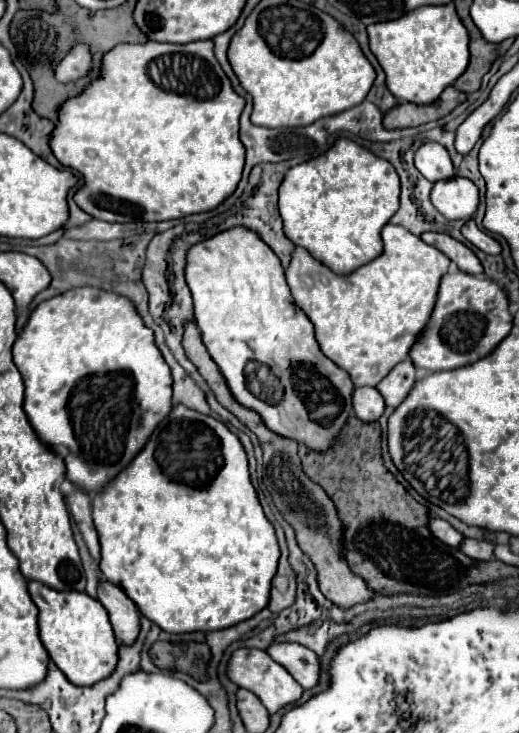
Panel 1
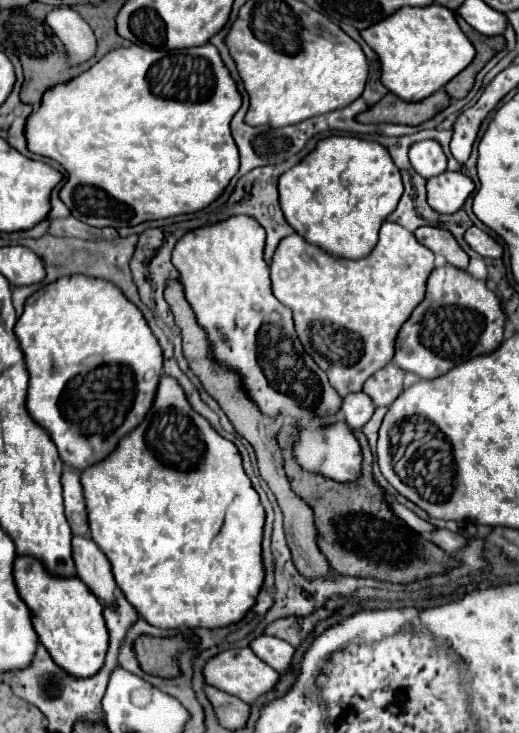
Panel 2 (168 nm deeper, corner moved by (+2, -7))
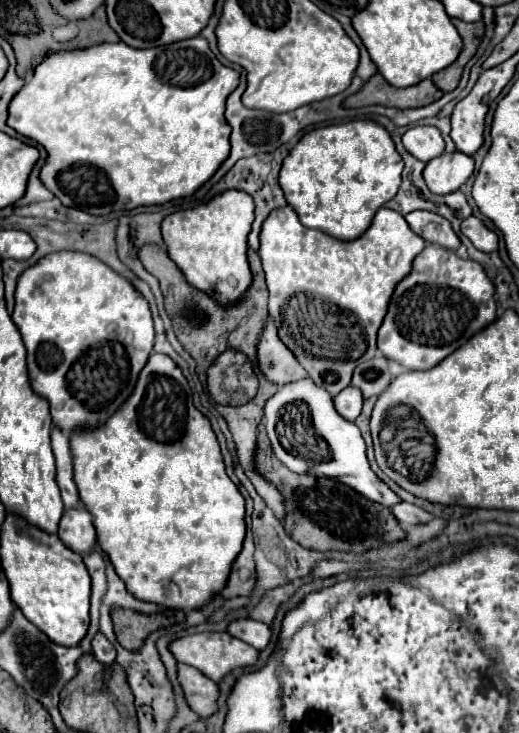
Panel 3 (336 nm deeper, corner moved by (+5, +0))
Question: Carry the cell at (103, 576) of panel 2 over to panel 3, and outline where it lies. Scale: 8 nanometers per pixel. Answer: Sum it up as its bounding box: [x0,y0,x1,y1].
[59,507,97,555]

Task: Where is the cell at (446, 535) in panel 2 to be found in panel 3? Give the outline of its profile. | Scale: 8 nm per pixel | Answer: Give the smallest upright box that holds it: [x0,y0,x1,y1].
[393,503,433,527]

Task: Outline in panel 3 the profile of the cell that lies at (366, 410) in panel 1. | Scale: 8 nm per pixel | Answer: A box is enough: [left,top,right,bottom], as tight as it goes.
[333,385,363,421]

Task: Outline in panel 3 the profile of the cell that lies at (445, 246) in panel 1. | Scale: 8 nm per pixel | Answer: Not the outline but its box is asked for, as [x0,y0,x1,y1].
[405,211,461,251]

